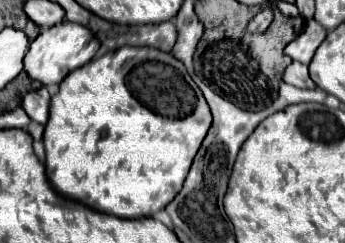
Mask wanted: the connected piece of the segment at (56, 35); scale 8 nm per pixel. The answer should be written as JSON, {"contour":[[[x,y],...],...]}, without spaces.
{"contour":[[[62,21],[54,27],[44,29],[32,43],[30,49],[24,57],[24,71],[40,81],[42,85],[52,85],[52,83],[60,83],[68,73],[72,73],[74,69],[82,67],[84,63],[88,63],[96,51],[100,47],[100,41],[90,33],[90,29],[78,25],[78,23],[70,23],[70,21]]]}

